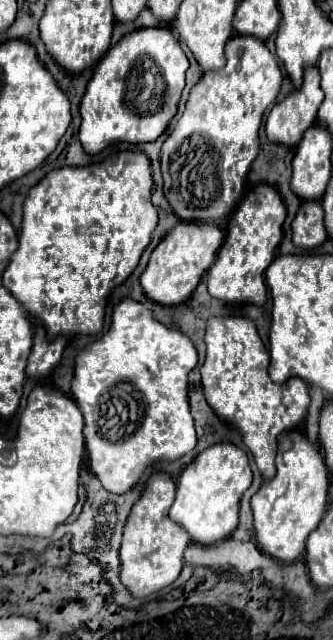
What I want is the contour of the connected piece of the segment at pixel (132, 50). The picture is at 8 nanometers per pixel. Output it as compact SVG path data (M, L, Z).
M143 28L123 36L97 64L93 78L87 84L87 92L81 100L81 128L79 140L87 154L99 154L113 142L153 142L157 140L169 120L177 114L177 102L185 88L185 72L189 68L189 60L181 50L177 38L169 28Z

